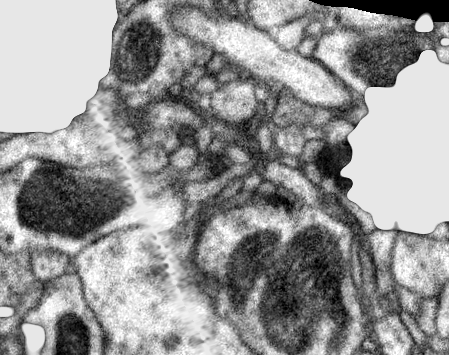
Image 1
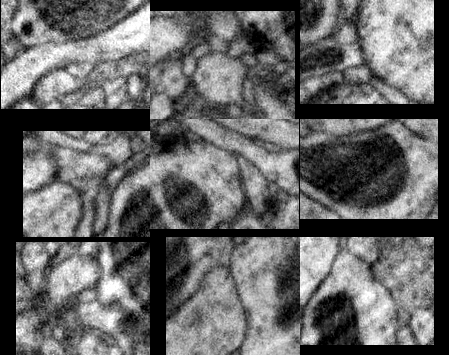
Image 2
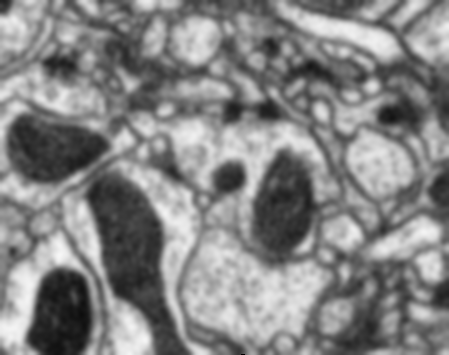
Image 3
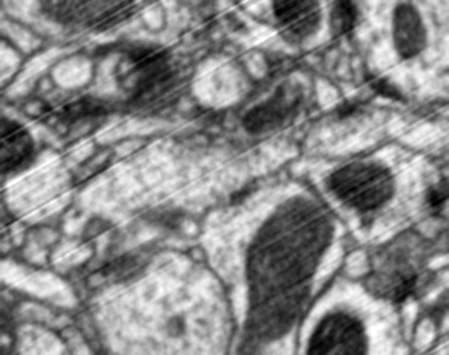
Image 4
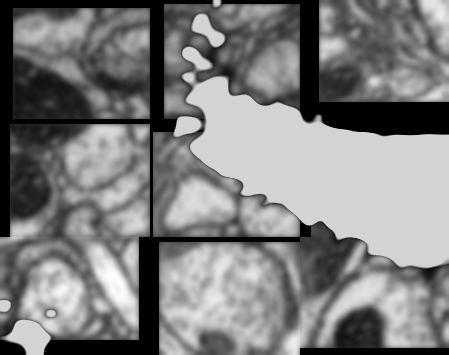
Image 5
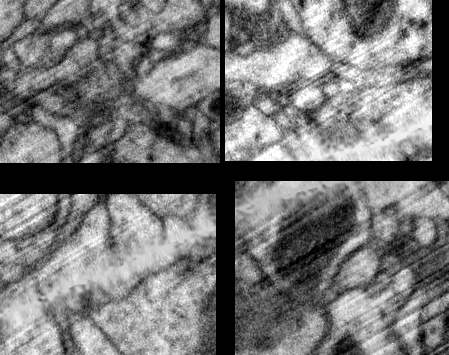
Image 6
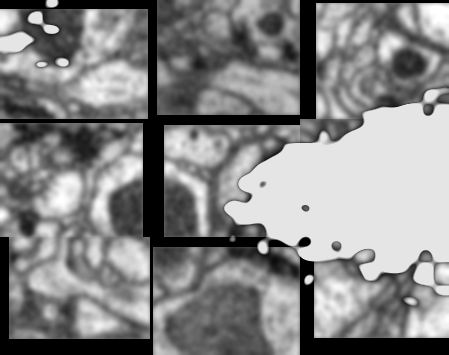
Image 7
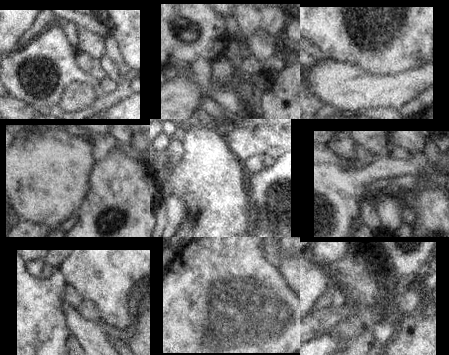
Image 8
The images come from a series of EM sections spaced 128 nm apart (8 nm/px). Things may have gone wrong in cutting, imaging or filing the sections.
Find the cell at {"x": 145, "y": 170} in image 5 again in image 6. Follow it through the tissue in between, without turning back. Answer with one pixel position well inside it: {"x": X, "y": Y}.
{"x": 27, "y": 252}

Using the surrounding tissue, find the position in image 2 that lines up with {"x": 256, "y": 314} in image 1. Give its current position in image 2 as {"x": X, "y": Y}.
{"x": 199, "y": 269}

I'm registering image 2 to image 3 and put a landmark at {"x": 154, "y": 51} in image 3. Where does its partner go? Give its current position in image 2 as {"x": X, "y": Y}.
{"x": 257, "y": 97}

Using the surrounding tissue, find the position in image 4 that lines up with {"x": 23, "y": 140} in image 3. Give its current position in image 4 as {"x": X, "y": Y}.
{"x": 390, "y": 179}

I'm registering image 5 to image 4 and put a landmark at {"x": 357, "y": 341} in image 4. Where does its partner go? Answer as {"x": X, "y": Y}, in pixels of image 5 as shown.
{"x": 389, "y": 326}

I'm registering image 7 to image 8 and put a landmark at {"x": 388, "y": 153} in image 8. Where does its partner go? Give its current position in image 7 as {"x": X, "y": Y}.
{"x": 67, "y": 145}

